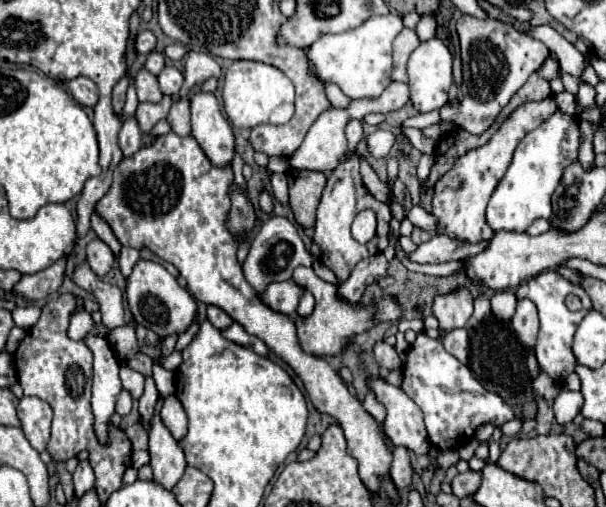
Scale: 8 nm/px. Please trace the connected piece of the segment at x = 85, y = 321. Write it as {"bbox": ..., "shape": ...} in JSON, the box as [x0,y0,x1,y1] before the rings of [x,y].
{"bbox":[67,310,109,340],"shape":[[[81,310],[81,312],[73,314],[73,318],[71,318],[71,322],[69,322],[67,336],[69,336],[71,340],[81,340],[85,334],[89,334],[89,332],[93,332],[93,330],[95,330],[97,334],[103,334],[103,336],[109,334],[109,330],[107,330],[105,326],[95,326],[95,324],[93,324],[91,314],[89,314],[87,310]]]}

